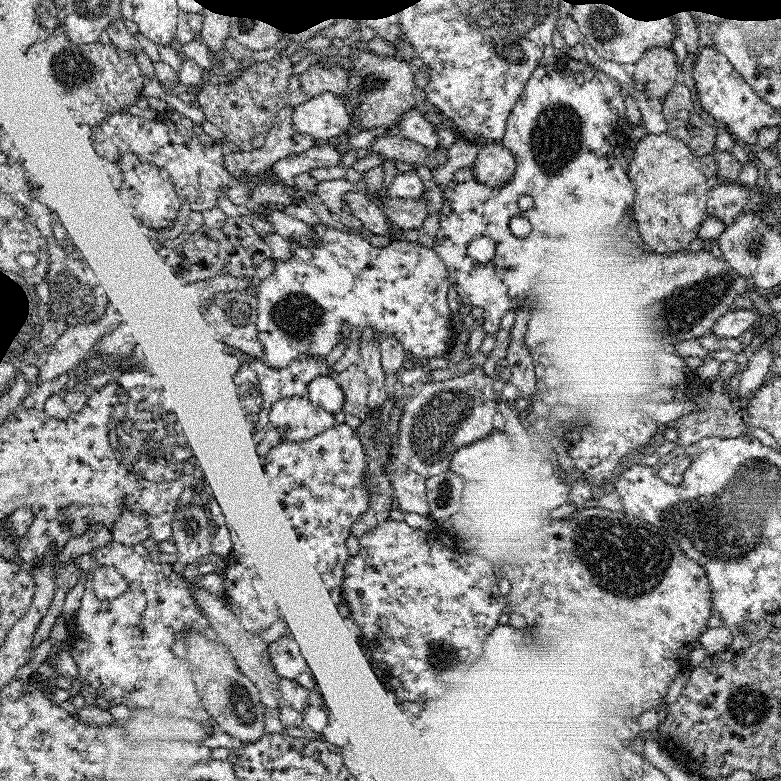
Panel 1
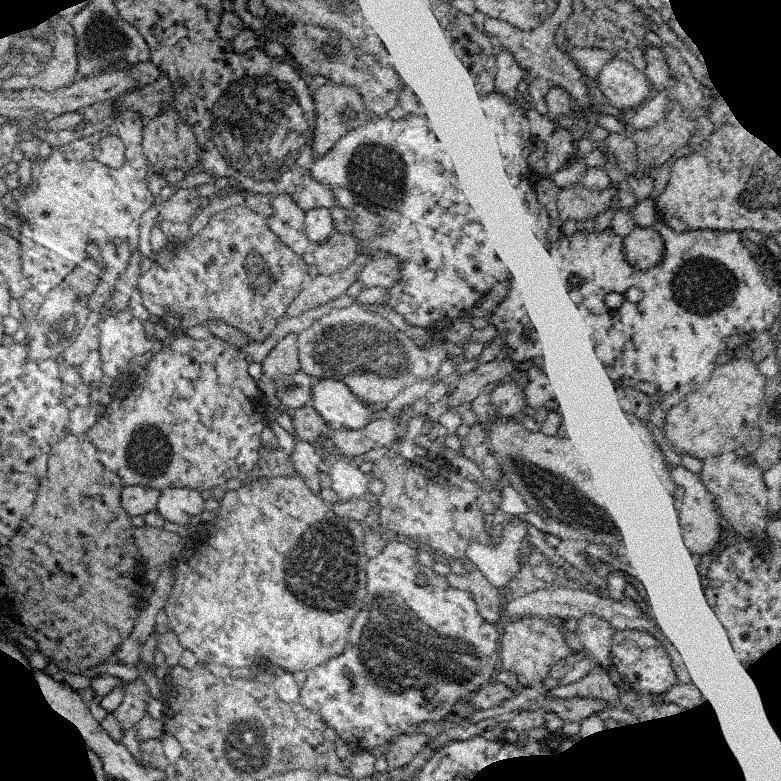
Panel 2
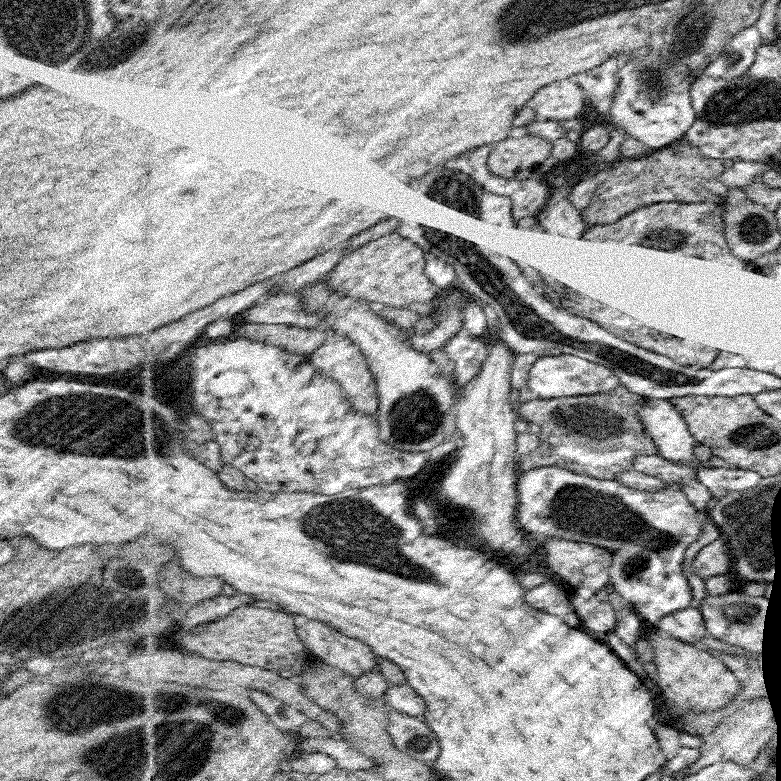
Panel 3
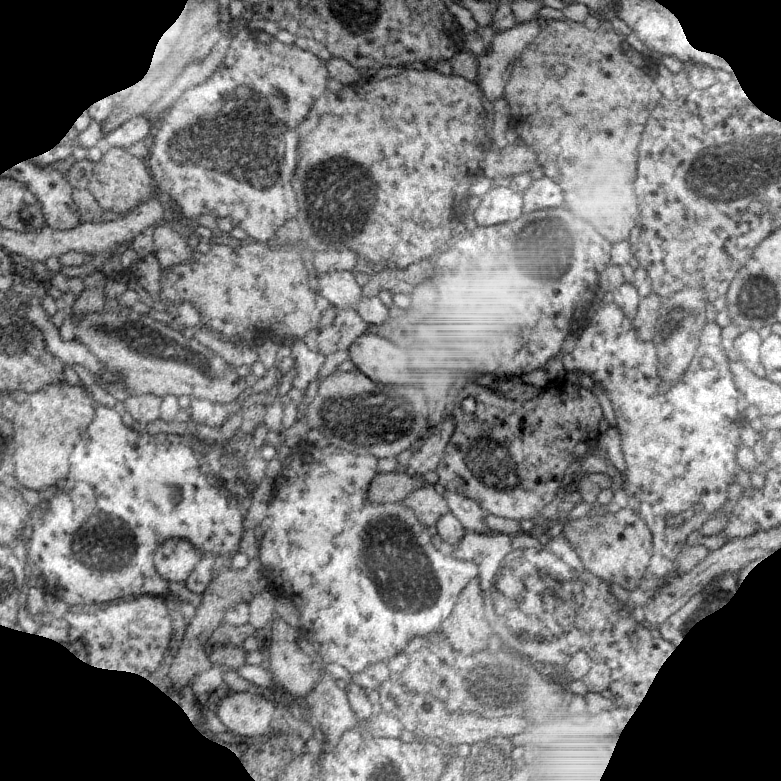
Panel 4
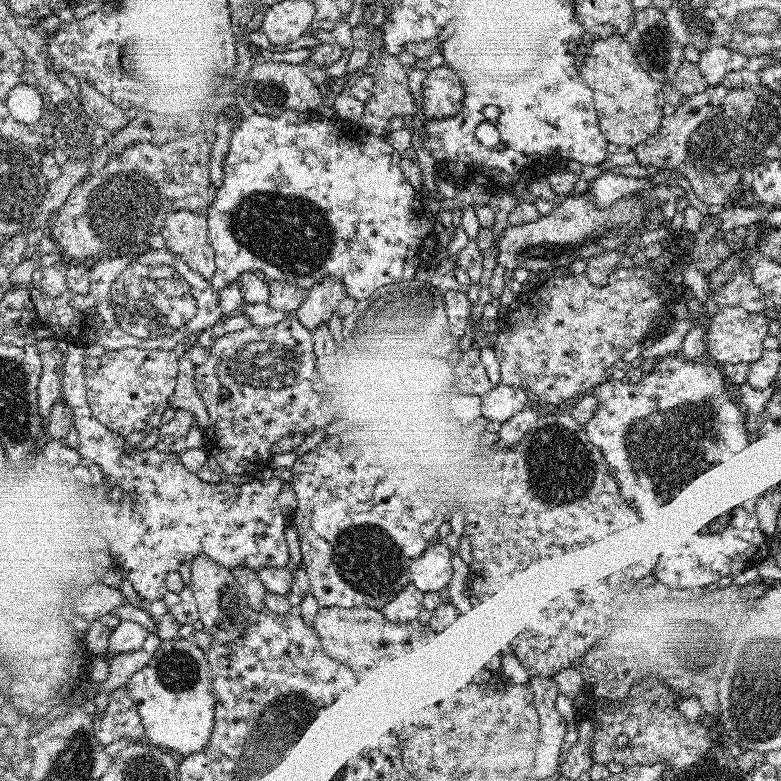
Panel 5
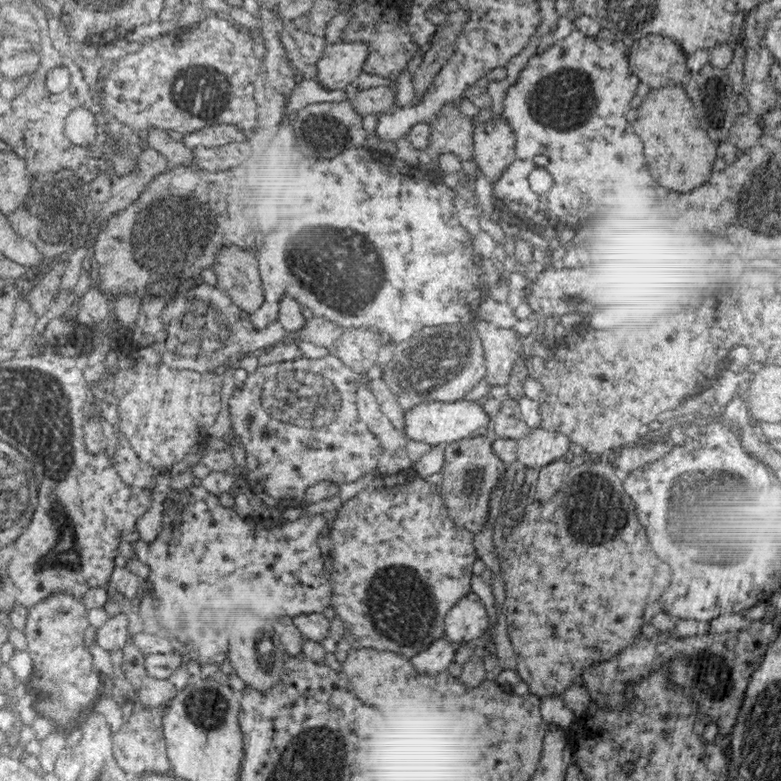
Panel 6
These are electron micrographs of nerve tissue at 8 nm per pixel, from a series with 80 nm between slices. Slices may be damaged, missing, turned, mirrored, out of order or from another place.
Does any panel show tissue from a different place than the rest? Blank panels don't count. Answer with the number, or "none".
3

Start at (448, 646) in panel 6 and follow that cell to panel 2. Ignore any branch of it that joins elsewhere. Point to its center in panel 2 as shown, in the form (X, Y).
(137, 501)

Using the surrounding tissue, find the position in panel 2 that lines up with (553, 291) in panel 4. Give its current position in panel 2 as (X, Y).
(152, 410)

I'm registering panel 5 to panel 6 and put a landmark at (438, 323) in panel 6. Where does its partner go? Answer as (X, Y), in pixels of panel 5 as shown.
(395, 283)

